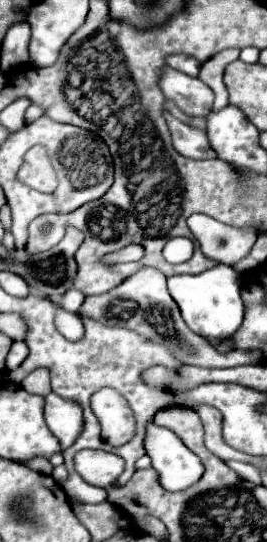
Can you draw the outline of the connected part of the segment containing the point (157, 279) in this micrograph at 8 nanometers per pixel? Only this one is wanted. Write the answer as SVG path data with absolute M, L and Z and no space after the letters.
M143 267L131 277L127 277L121 285L111 289L109 293L87 297L85 303L81 305L79 313L97 319L105 325L119 325L119 327L129 327L161 345L165 345L177 359L189 365L197 367L233 367L235 365L235 351L229 353L219 353L213 349L203 337L197 337L183 321L177 303L169 297L167 293L167 283L165 275L159 269L153 267Z

